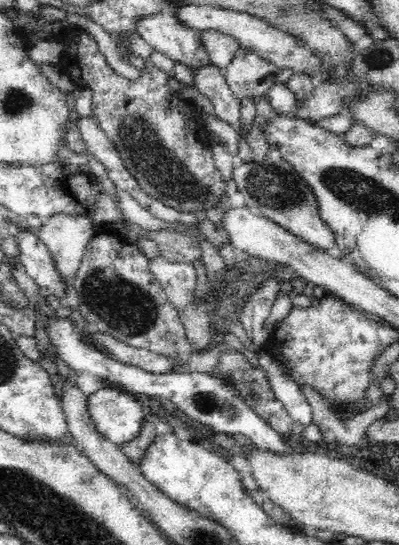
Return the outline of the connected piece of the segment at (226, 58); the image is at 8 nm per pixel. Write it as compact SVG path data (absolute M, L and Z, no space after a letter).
M205 30L200 34L200 44L208 62L221 70L233 60L235 52L241 47L239 41L217 30Z

